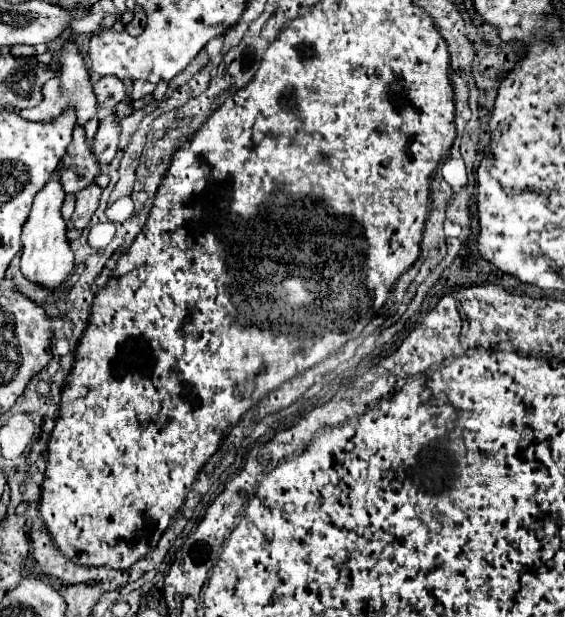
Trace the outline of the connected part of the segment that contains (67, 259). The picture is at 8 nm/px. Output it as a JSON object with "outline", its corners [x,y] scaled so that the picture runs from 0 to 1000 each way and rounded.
{"outline":[[[106,263],[88,292],[78,298],[78,305],[64,314],[57,344],[39,366],[39,444],[53,451],[57,457],[78,460],[85,467],[103,467],[117,447],[131,438],[131,408],[124,402],[124,392],[117,386],[117,360],[110,353],[110,327],[113,327],[113,305],[106,295],[106,272],[113,266]]]}

